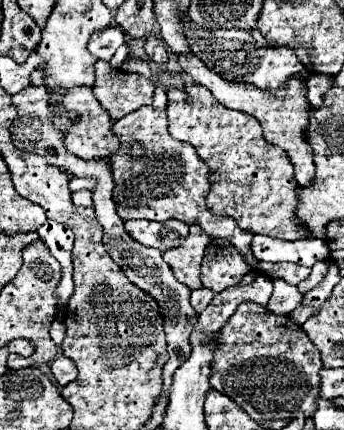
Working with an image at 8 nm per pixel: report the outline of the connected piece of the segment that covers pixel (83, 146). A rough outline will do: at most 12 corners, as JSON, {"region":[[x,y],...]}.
{"region":[[44,71],[30,85],[46,87],[56,111],[74,111],[68,149],[106,159],[118,149],[112,119],[90,87],[54,91]]}

